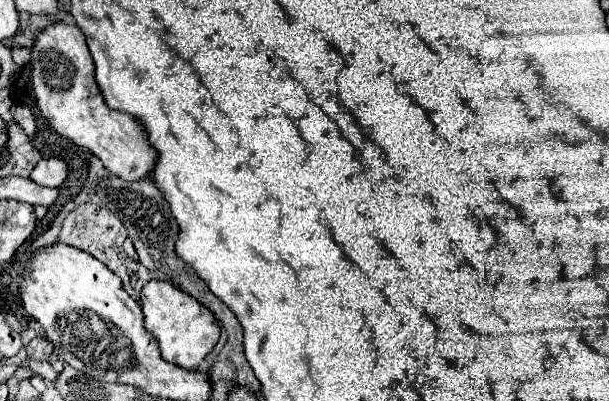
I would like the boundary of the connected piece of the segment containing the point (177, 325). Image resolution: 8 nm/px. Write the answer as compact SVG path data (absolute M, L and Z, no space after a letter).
M147 282L141 290L141 310L145 314L145 330L155 336L163 360L171 364L183 366L187 370L197 370L219 340L219 326L215 324L213 314L193 296L185 294L169 282Z

